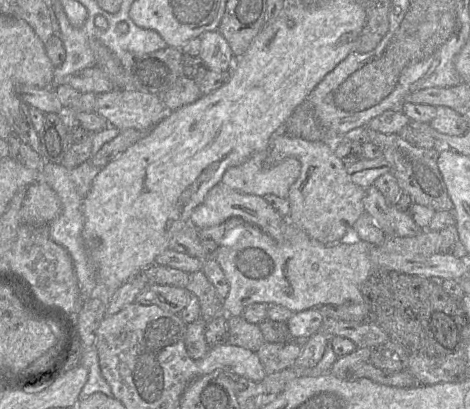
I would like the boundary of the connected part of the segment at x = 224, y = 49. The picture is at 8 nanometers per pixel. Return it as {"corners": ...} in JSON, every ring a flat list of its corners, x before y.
{"corners":[[215,30,203,33,200,38,199,56,206,69,216,72,231,70,238,58,233,54,224,36,218,30]]}

